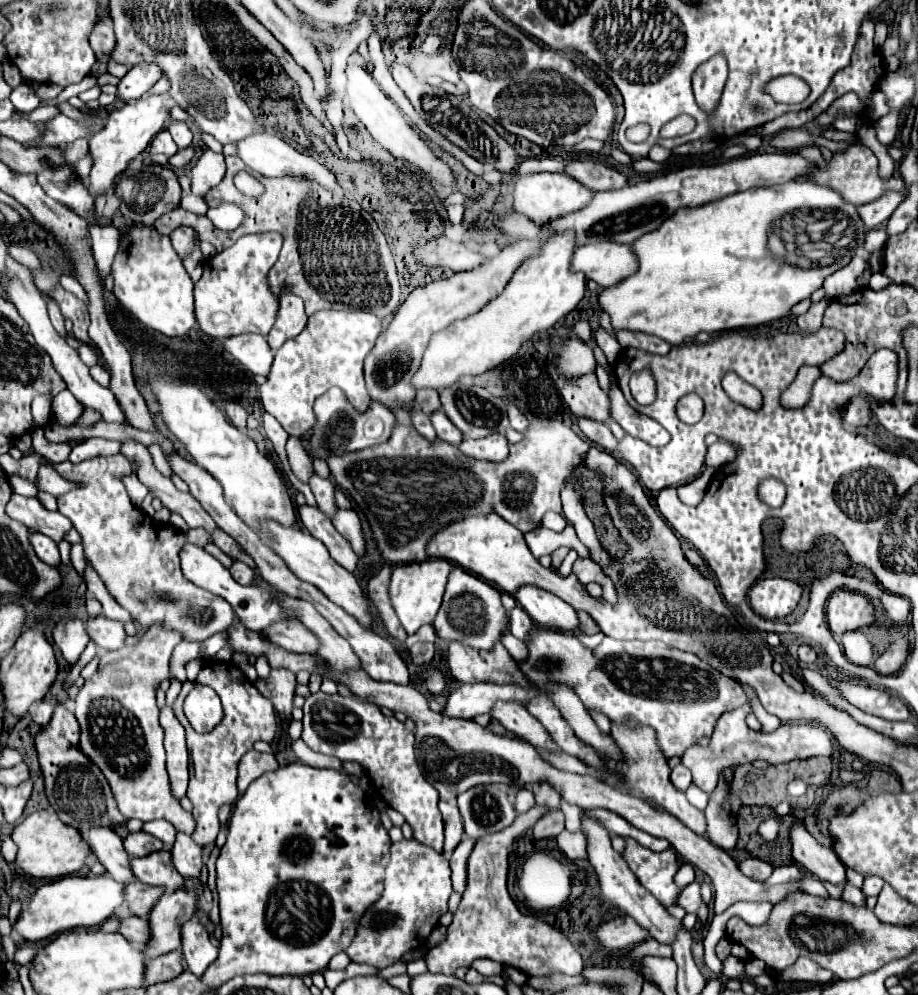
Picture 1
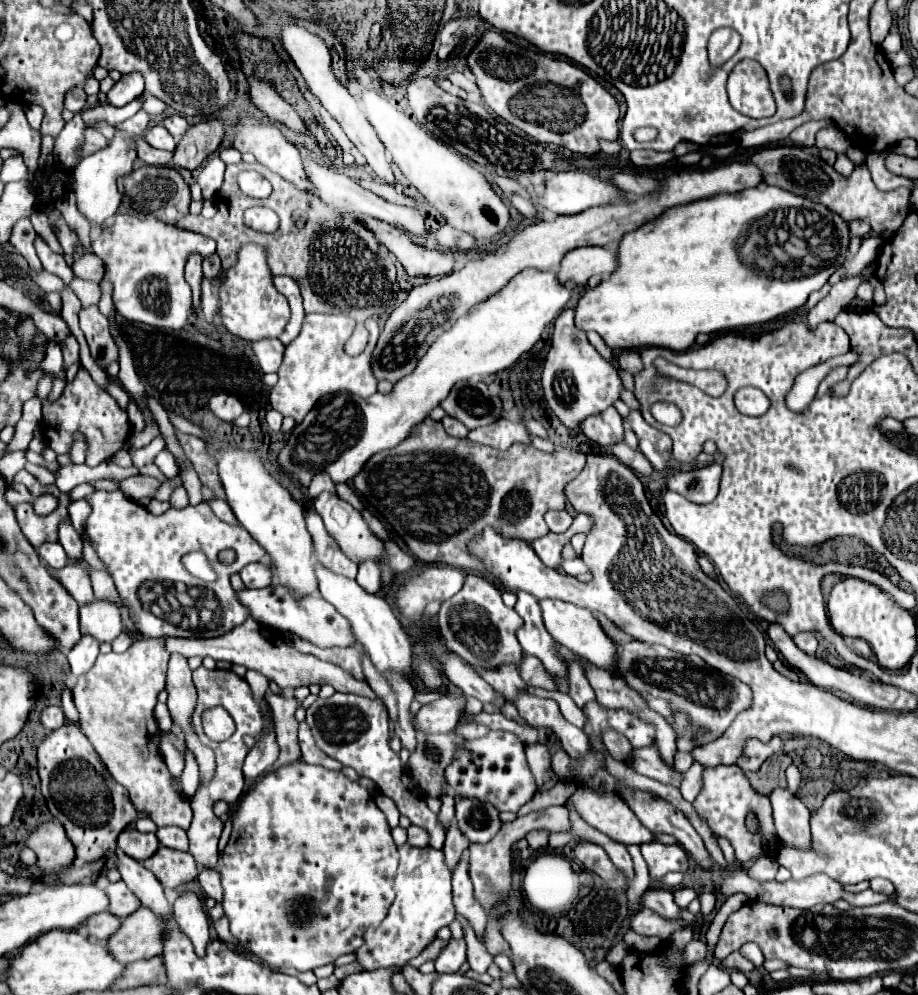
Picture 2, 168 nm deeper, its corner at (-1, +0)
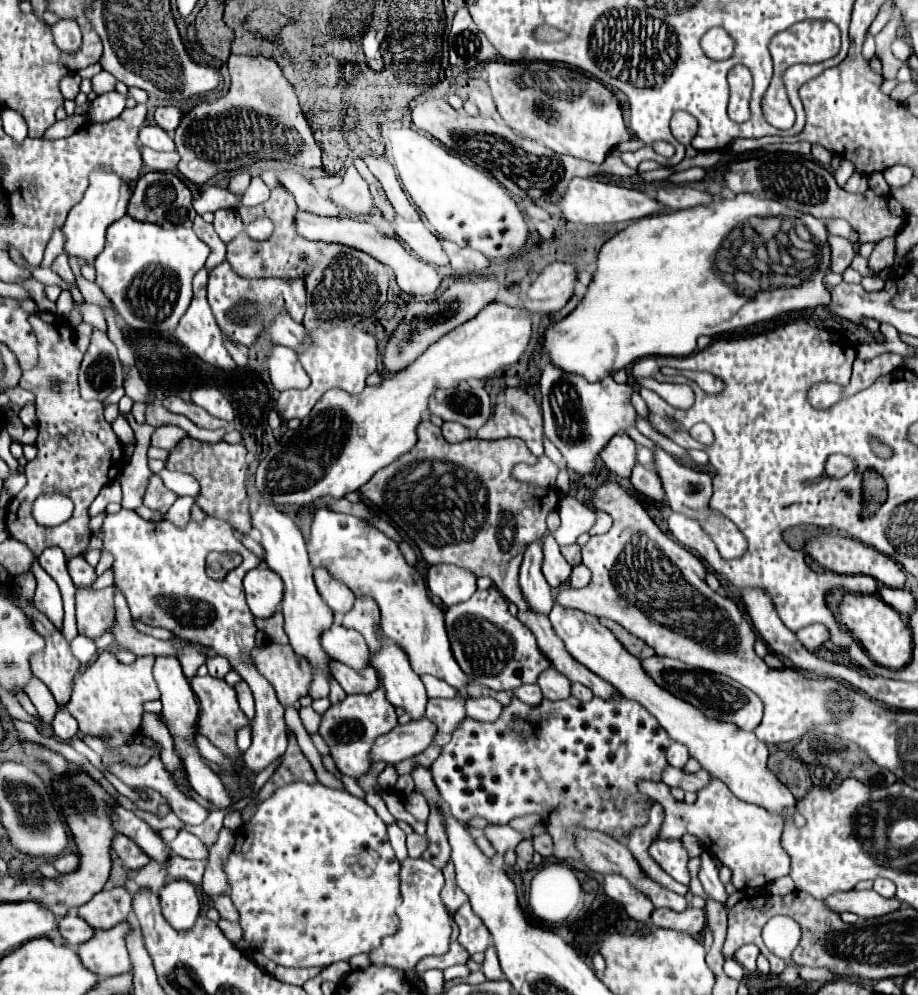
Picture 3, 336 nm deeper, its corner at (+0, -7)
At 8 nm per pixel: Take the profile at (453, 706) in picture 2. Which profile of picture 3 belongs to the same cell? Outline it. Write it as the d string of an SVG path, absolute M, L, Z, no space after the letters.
M425 717L419 723L397 725L387 735L375 739L371 747L371 761L373 763L387 763L395 765L403 759L411 759L417 753L425 751L435 735L435 725Z

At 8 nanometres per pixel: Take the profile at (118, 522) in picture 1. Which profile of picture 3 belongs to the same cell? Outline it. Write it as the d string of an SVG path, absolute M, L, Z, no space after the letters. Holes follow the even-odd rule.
M121 509L117 515L105 517L103 531L103 549L111 551L115 557L115 583L127 599L133 619L151 627L165 627L183 639L207 645L215 653L227 657L235 667L235 673L239 673L239 677L251 687L255 697L255 717L251 721L253 743L243 757L251 771L263 771L271 761L285 753L287 725L283 721L283 705L273 687L257 667L251 665L257 627L255 617L245 603L241 581L245 573L255 569L261 561L243 547L227 521L215 517L205 517L201 525L189 521L185 529L179 529L165 519L145 521L135 511ZM211 551L239 553L243 563L229 571L221 581L215 581L205 573L205 557Z

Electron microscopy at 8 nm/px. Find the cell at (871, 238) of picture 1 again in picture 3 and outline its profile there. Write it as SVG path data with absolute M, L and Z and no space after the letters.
M829 237L829 247L831 247L831 271L843 273L849 267L851 259L855 257L853 245L843 237Z

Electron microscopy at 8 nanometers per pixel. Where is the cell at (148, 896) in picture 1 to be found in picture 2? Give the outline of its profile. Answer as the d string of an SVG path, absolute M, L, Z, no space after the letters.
M122 880L114 882L114 884L108 884L106 892L108 892L108 898L110 898L108 912L112 912L114 916L126 918L140 908L140 900L128 890L128 886Z

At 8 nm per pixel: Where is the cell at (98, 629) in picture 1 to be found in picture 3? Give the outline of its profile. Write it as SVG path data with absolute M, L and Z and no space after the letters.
M115 585L105 589L93 589L93 587L77 589L75 607L77 607L79 635L93 639L111 629L111 623L115 619L113 595Z

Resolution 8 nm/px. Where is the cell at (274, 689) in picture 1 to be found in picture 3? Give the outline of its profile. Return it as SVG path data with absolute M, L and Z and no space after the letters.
M289 741L289 747L287 747L283 759L281 759L281 765L273 773L271 783L285 785L285 783L293 783L293 781L317 783L317 777L315 777L315 771L311 767L311 763L301 753L299 745L295 741Z

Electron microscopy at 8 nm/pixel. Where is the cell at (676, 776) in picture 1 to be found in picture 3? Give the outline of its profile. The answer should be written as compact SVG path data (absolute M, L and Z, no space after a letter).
M671 743L669 751L667 751L667 761L669 761L669 765L671 765L671 767L677 767L677 769L683 769L685 763L687 763L687 759L689 759L687 747L681 745L681 743Z

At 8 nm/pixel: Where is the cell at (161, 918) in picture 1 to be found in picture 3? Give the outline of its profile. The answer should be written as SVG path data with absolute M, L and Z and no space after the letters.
M119 923L107 931L95 931L89 941L77 947L83 967L93 971L99 979L129 973L131 959L125 947L127 931L129 923Z

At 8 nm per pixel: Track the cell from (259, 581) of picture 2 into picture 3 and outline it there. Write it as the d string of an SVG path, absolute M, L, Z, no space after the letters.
M259 565L251 569L245 575L243 585L247 593L247 605L255 617L267 619L281 605L283 581L267 565Z

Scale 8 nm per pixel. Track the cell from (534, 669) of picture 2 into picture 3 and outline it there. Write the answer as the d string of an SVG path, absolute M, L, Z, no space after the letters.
M553 667L543 671L543 675L539 677L537 683L539 683L541 691L543 691L543 697L547 697L551 701L571 697L571 681Z

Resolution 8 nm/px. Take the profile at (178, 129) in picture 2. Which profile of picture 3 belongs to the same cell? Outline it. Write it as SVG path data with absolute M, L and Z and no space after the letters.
M161 105L155 109L155 123L165 129L171 137L175 133L175 127L179 125L181 119L181 111L175 105Z

